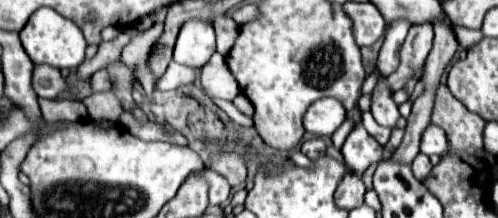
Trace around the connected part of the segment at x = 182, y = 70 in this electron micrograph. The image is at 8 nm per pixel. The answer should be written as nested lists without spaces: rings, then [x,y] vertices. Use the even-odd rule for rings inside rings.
[[[171,61],[167,71],[165,71],[165,75],[161,77],[161,81],[157,81],[155,89],[171,91],[171,89],[177,89],[181,85],[189,85],[193,81],[195,81],[195,69],[193,67],[187,67],[187,65]]]

